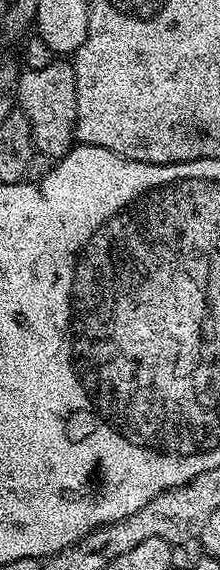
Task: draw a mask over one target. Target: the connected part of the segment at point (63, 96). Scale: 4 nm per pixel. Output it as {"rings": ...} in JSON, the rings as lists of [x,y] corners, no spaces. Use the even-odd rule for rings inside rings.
{"rings":[[[54,60],[46,68],[25,69],[16,89],[18,109],[26,112],[32,129],[32,145],[39,153],[59,160],[72,149],[78,116],[76,67],[68,60]]]}

